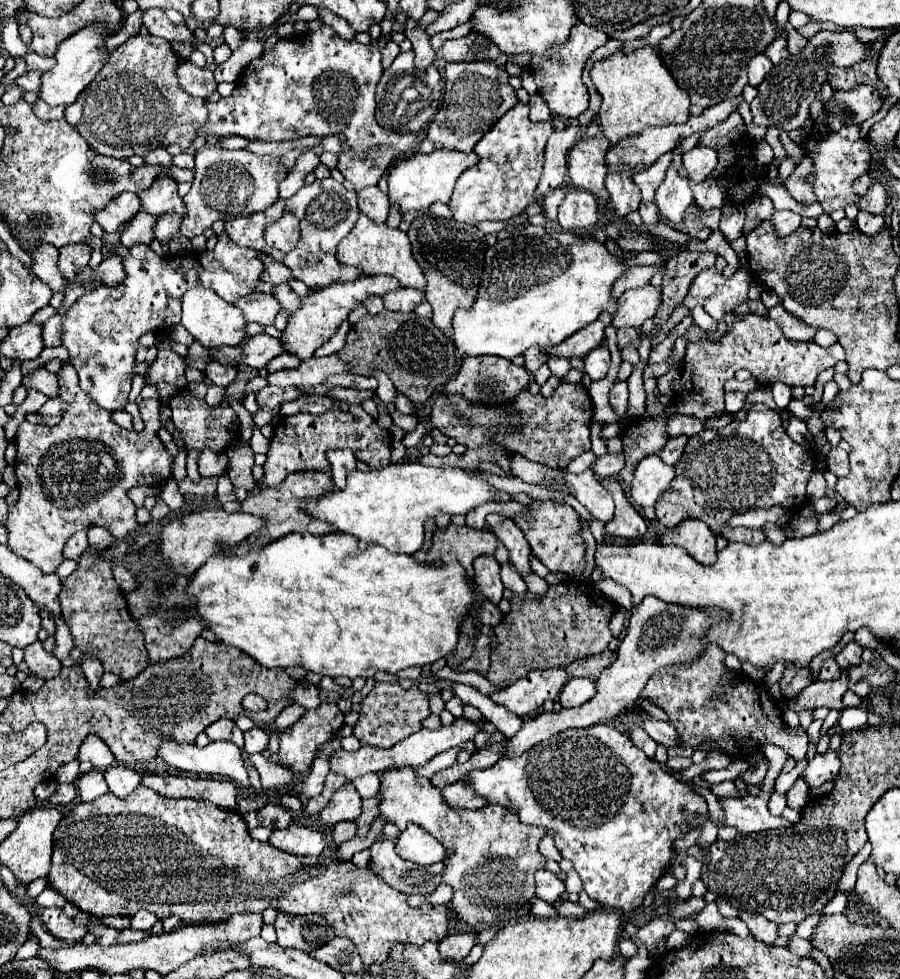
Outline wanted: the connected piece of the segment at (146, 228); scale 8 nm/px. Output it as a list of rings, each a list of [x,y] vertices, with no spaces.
[[[139,211],[127,223],[127,227],[123,229],[123,233],[121,233],[121,245],[127,247],[127,249],[131,249],[133,245],[139,245],[139,243],[149,245],[153,241],[153,221],[155,221],[153,215]]]

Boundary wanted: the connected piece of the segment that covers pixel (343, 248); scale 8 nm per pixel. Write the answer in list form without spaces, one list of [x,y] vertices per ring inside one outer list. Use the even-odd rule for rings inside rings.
[[[363,213],[359,215],[359,221],[353,227],[353,231],[337,245],[335,259],[339,263],[357,267],[367,277],[377,277],[377,275],[395,277],[403,289],[413,287],[413,289],[425,291],[425,285],[427,285],[427,279],[421,273],[421,267],[417,265],[417,261],[411,255],[411,245],[409,245],[407,235],[401,233],[399,229],[391,229],[387,225],[375,225],[373,221],[367,221],[367,217]]]

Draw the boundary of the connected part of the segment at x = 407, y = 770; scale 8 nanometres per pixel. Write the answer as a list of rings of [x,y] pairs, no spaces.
[[[403,767],[399,771],[389,771],[381,779],[381,817],[395,823],[399,829],[405,829],[407,823],[421,825],[429,831],[439,843],[445,847],[445,871],[443,883],[455,889],[451,909],[461,925],[471,929],[481,927],[481,923],[489,923],[489,927],[503,927],[513,921],[523,921],[531,915],[531,903],[535,897],[535,871],[545,867],[545,857],[539,855],[537,845],[545,835],[545,829],[523,825],[517,813],[503,805],[487,805],[483,809],[459,809],[451,807],[441,791],[429,783],[429,779],[415,775],[411,767]]]

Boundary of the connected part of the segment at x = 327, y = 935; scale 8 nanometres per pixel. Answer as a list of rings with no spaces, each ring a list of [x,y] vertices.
[[[279,913],[275,919],[275,929],[277,929],[277,943],[281,947],[301,949],[307,953],[327,945],[335,937],[333,929],[321,915],[295,917]]]

